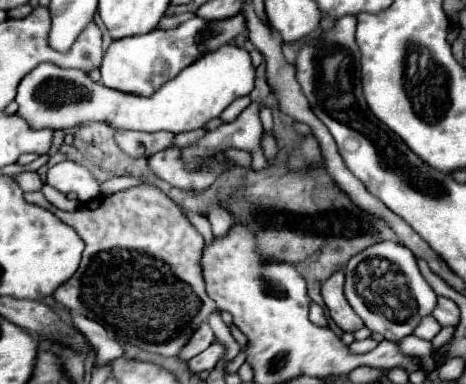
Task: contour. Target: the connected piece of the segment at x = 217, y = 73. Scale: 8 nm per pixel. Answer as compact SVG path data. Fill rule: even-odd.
M224 45L222 49L214 53L206 53L194 65L188 65L174 77L172 81L164 83L152 97L134 97L126 95L114 89L108 89L100 83L92 83L92 79L84 73L78 73L78 69L58 69L56 65L42 63L34 71L30 71L18 85L16 93L16 103L20 105L18 115L24 117L30 125L36 129L50 127L50 129L68 129L74 125L90 123L90 121L106 121L114 125L116 129L136 129L136 131L170 131L170 133L182 133L182 131L192 131L200 129L206 121L220 117L220 113L238 97L248 95L254 89L255 67L252 65L248 51L236 45Z

